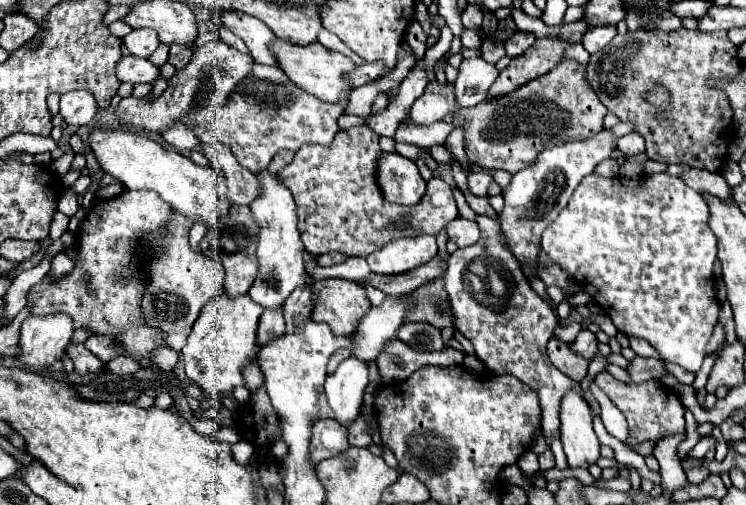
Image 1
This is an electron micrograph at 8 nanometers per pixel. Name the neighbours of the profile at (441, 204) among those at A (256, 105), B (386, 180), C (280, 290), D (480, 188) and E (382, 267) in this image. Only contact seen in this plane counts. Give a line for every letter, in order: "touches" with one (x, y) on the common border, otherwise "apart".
A: touches (318, 143)
B: touches (382, 192)
C: touches (295, 209)
D: apart
E: touches (399, 238)

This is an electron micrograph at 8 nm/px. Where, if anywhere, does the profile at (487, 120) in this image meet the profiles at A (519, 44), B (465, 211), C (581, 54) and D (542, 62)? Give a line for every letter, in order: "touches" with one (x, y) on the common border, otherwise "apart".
A: apart
B: apart
C: touches (575, 60)
D: touches (526, 82)

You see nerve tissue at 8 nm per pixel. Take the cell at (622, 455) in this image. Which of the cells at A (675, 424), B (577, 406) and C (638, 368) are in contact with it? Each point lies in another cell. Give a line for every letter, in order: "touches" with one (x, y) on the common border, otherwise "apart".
A: touches (628, 446)
B: touches (595, 431)
C: apart

